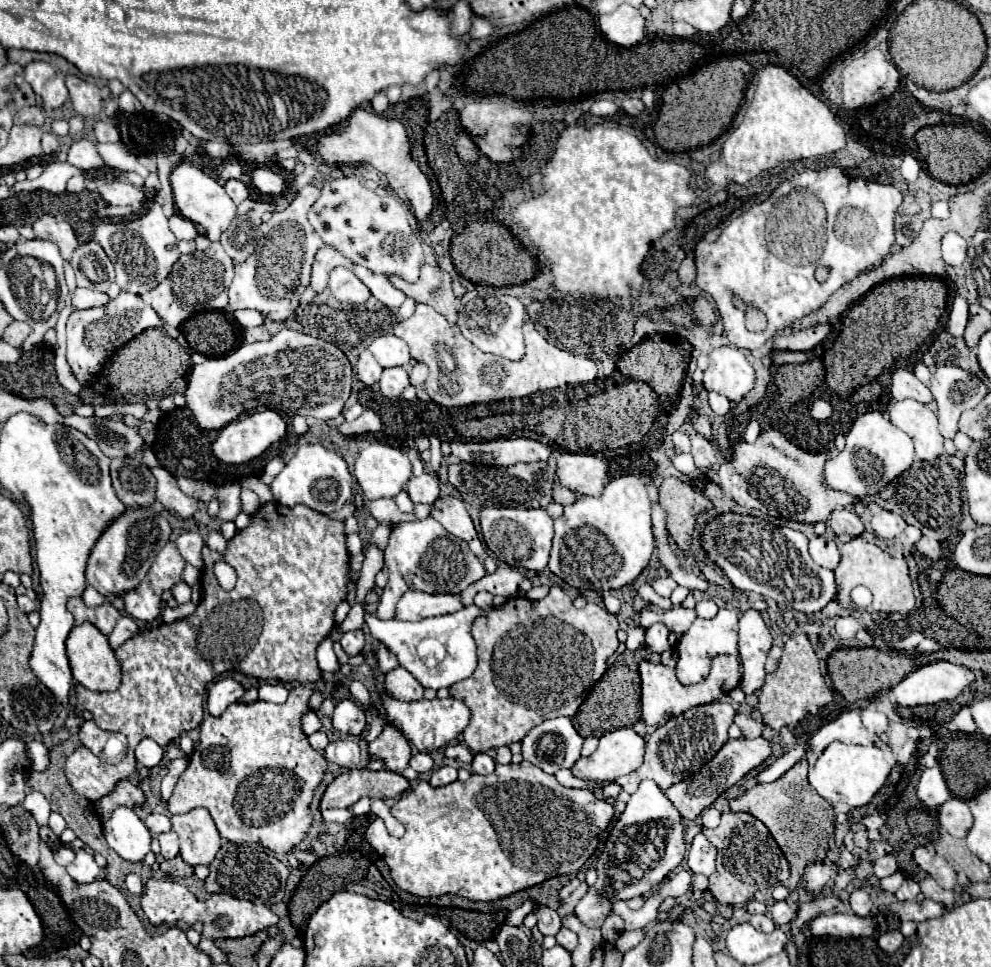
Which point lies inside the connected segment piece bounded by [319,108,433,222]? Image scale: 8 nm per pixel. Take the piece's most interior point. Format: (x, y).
(371, 140)

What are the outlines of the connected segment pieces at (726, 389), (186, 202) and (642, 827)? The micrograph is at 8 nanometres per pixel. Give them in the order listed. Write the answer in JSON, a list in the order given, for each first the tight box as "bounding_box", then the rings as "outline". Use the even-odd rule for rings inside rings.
[{"bounding_box":[703,346,755,402],"outline":[[[723,346],[711,352],[709,368],[703,376],[707,390],[719,392],[731,402],[739,402],[753,388],[753,382],[755,372],[739,348]]]},{"bounding_box":[171,160,237,242],"outline":[[[181,160],[171,172],[171,188],[173,188],[173,194],[175,194],[175,204],[177,204],[179,214],[193,220],[195,224],[203,226],[205,236],[211,242],[219,240],[219,236],[229,228],[231,220],[235,218],[235,210],[237,210],[237,206],[227,196],[223,186],[219,186],[211,176],[207,176],[191,160]]]},{"bounding_box":[573,780,687,926],"outline":[[[641,780],[637,792],[631,794],[625,810],[617,816],[615,824],[609,830],[603,852],[599,854],[599,860],[597,860],[597,882],[577,902],[573,914],[585,926],[601,926],[611,910],[613,900],[619,900],[619,898],[629,900],[631,896],[643,896],[643,894],[651,892],[661,880],[665,880],[665,876],[671,872],[671,868],[675,868],[679,864],[677,858],[681,858],[681,860],[685,858],[685,850],[687,850],[685,848],[685,828],[683,828],[683,818],[681,818],[679,810],[673,806],[673,802],[669,802],[669,798],[665,798],[665,792],[653,780]],[[649,858],[659,858],[659,860],[653,864]]]}]

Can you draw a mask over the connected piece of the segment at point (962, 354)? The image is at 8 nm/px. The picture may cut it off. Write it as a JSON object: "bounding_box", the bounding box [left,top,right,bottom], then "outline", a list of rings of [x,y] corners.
{"bounding_box":[923,328,975,374],"outline":[[[945,328],[943,334],[939,334],[931,348],[925,352],[923,362],[925,366],[939,366],[939,364],[955,364],[961,366],[965,370],[969,370],[971,374],[975,372],[975,352],[969,350],[963,342],[961,336],[951,336],[949,330]]]}

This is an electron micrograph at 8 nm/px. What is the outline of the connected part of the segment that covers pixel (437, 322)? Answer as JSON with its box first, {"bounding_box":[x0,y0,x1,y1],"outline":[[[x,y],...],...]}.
{"bounding_box":[395,304,597,406],"outline":[[[417,304],[411,318],[401,322],[395,334],[411,348],[411,358],[429,368],[425,392],[441,406],[471,406],[477,402],[497,402],[505,398],[521,398],[539,390],[559,388],[565,384],[585,384],[597,378],[597,362],[585,354],[561,350],[545,340],[529,318],[525,324],[525,356],[519,362],[483,354],[475,348],[455,324],[449,324],[427,304]]]}

